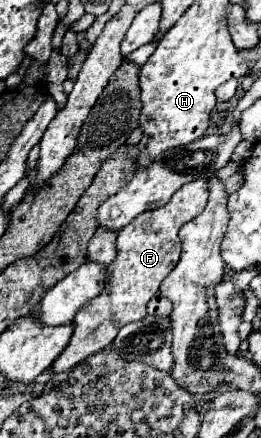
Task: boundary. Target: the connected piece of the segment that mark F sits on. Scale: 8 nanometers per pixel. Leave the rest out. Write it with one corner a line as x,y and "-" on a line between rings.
196,179
192,183
186,183
180,191
176,191
164,207
138,215
128,227
124,227
118,233
118,257
108,265
108,279
104,291
76,313
74,335
68,347
54,359
50,367
52,373
70,371
88,355
106,349
124,325
146,317
148,301
156,295
164,277
178,265
182,253
178,237
180,227
190,219
198,217
204,211
206,201
206,181

